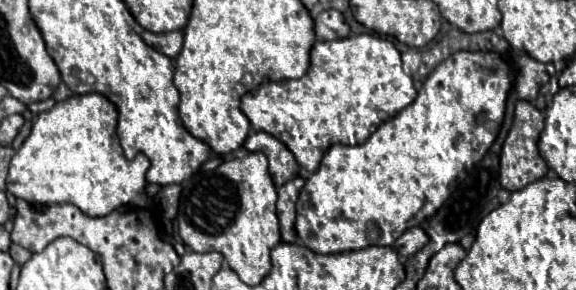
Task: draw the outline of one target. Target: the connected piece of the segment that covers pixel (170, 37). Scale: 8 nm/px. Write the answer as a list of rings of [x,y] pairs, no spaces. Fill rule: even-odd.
[[[143,30],[141,38],[145,40],[147,46],[155,48],[157,52],[161,52],[169,58],[177,58],[177,54],[181,52],[181,46],[183,46],[183,34],[177,32],[177,30],[175,32],[165,32],[165,34],[153,34],[153,32]]]

